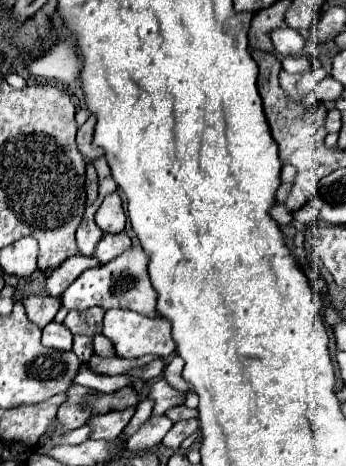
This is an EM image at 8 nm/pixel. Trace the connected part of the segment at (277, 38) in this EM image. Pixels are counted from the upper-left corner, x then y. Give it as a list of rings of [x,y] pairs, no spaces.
[[[282,27],[272,31],[272,43],[278,55],[282,57],[294,57],[294,55],[302,55],[304,47],[306,47],[306,39],[292,27]]]

